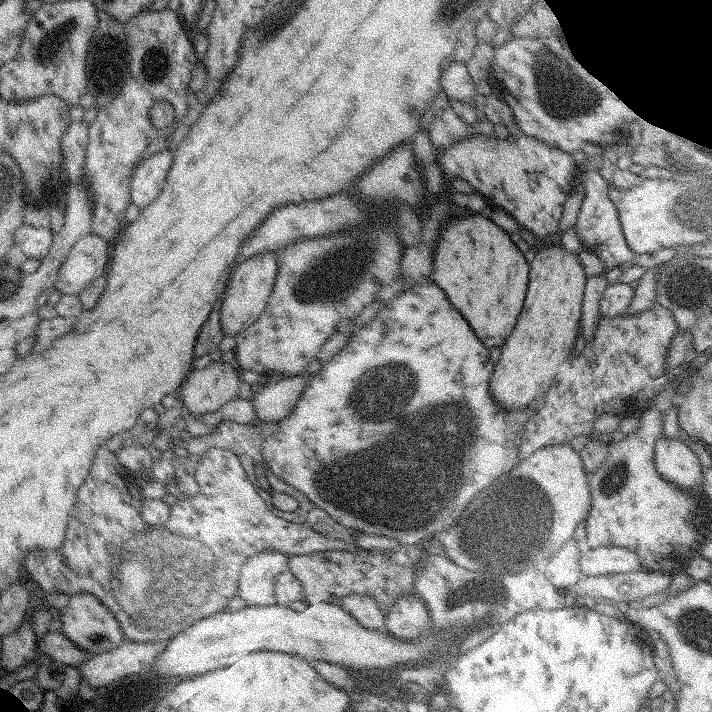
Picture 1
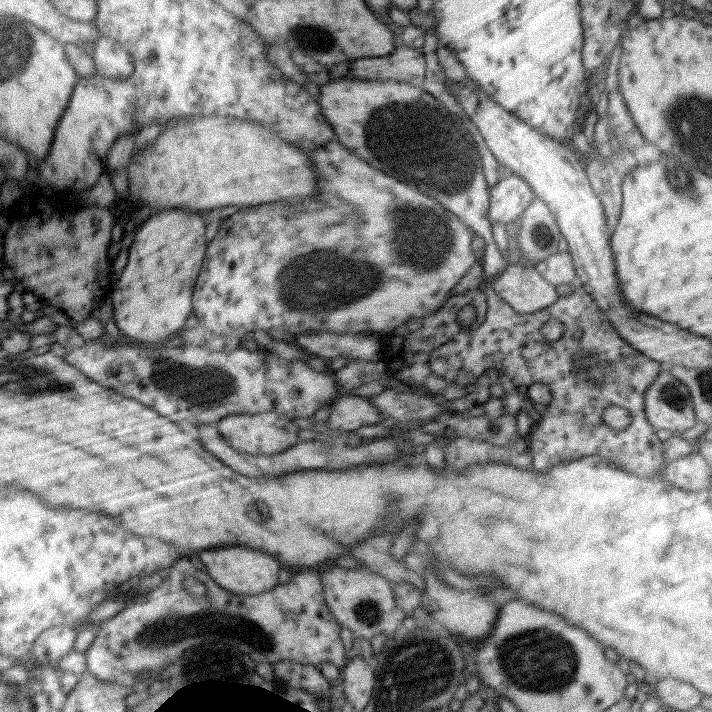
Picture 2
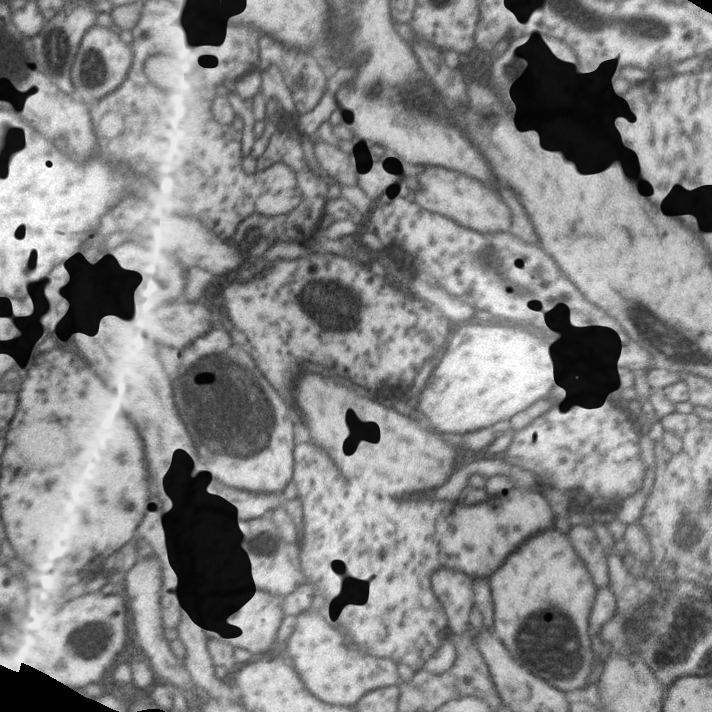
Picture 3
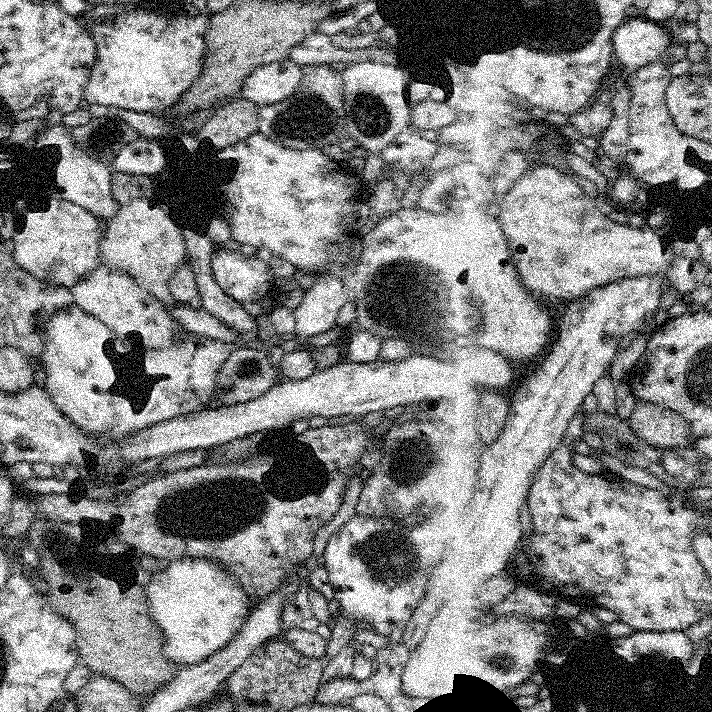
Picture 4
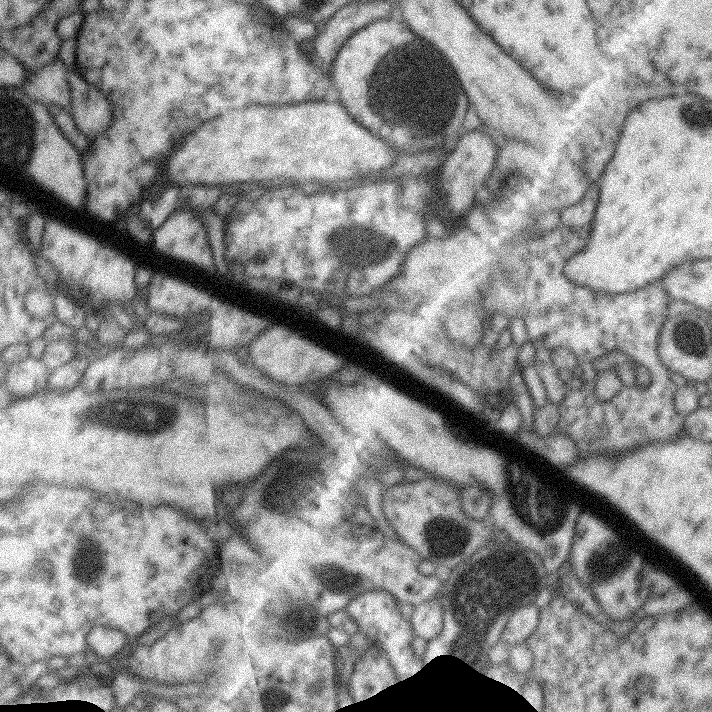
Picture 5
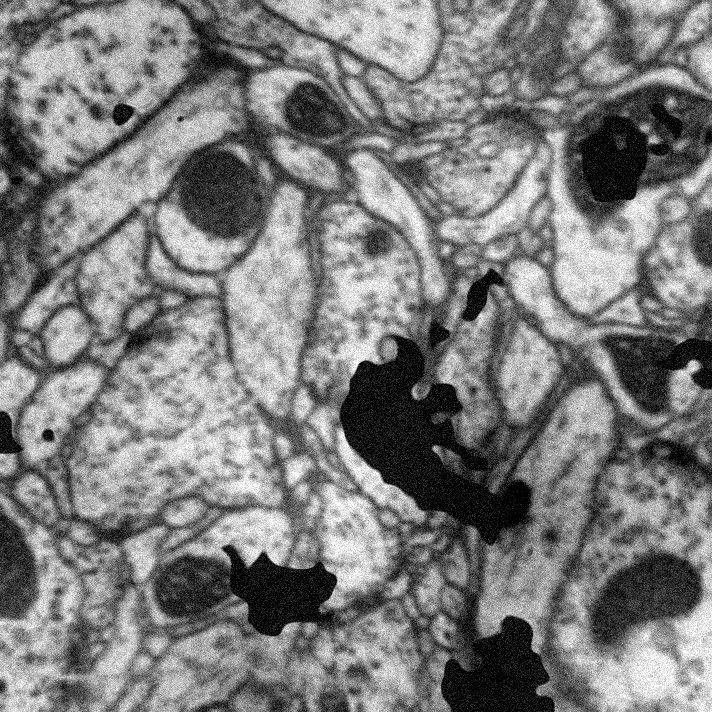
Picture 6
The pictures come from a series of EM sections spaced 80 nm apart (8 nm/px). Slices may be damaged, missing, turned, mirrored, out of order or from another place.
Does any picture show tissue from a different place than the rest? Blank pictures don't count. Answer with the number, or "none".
4

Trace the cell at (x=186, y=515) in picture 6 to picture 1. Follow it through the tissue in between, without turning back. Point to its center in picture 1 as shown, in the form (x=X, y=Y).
(x=615, y=299)

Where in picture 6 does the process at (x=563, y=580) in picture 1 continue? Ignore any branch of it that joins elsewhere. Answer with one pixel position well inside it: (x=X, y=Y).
(x=167, y=273)

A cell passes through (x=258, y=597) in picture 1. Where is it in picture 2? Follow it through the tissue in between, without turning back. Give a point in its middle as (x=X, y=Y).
(x=524, y=287)

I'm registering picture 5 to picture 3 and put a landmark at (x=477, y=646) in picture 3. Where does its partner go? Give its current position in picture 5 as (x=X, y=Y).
(x=48, y=78)

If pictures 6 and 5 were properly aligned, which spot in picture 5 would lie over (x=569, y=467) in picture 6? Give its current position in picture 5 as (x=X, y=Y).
(x=197, y=469)

